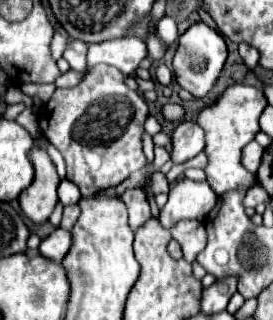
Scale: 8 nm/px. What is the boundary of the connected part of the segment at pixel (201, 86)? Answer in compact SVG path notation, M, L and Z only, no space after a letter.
M193 24L179 40L179 48L173 58L173 74L183 90L191 92L195 98L205 98L219 80L225 60L227 60L227 46L223 36L217 30L209 28L207 24Z

